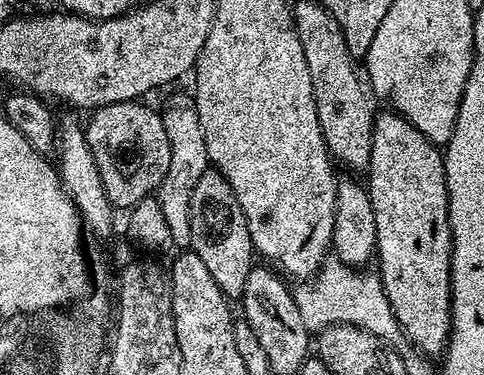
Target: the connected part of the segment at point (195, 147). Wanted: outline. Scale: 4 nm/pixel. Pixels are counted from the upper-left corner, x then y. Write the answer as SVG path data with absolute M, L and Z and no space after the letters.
M188 94L176 96L168 105L167 109L162 113L163 124L166 128L166 135L170 142L170 164L167 169L165 177L159 185L156 192L156 198L162 207L162 212L166 218L166 222L171 233L171 244L173 246L180 246L180 249L187 248L190 245L190 198L192 198L192 191L196 186L198 180L209 170L210 164L208 161L208 154L206 153L206 139L205 134L202 133L201 121L198 120L198 115L195 106L195 100Z

